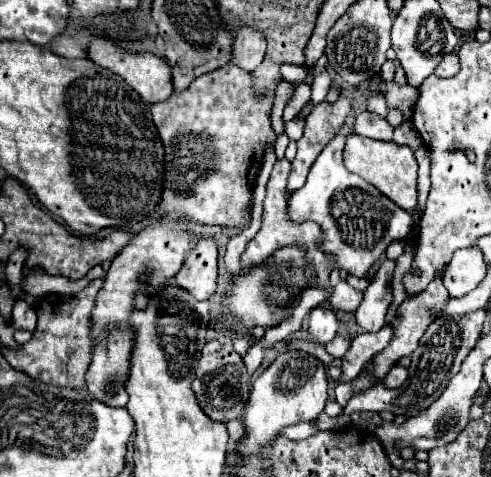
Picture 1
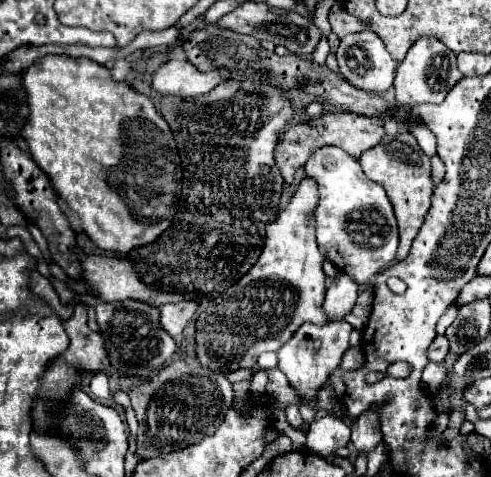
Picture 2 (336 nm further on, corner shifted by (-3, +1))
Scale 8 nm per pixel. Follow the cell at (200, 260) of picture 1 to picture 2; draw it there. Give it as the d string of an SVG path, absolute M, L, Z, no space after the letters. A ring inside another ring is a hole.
M178 302L178 304L164 304L162 312L162 328L170 332L170 336L178 336L184 332L188 322L198 310L198 302Z

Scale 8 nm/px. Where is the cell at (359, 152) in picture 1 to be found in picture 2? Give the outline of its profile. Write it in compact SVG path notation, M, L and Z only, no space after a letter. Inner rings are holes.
M398 132L392 140L388 138L388 150L384 148L384 144L376 144L374 148L366 150L358 162L360 162L366 178L378 182L386 190L386 194L394 206L394 214L396 214L398 230L400 230L400 244L398 244L396 260L404 260L408 256L412 240L416 238L416 234L424 222L424 216L430 208L430 196L434 190L432 180L430 180L430 158L426 158L426 154L422 154L422 148L418 146L418 142L414 138L410 138L410 134Z

